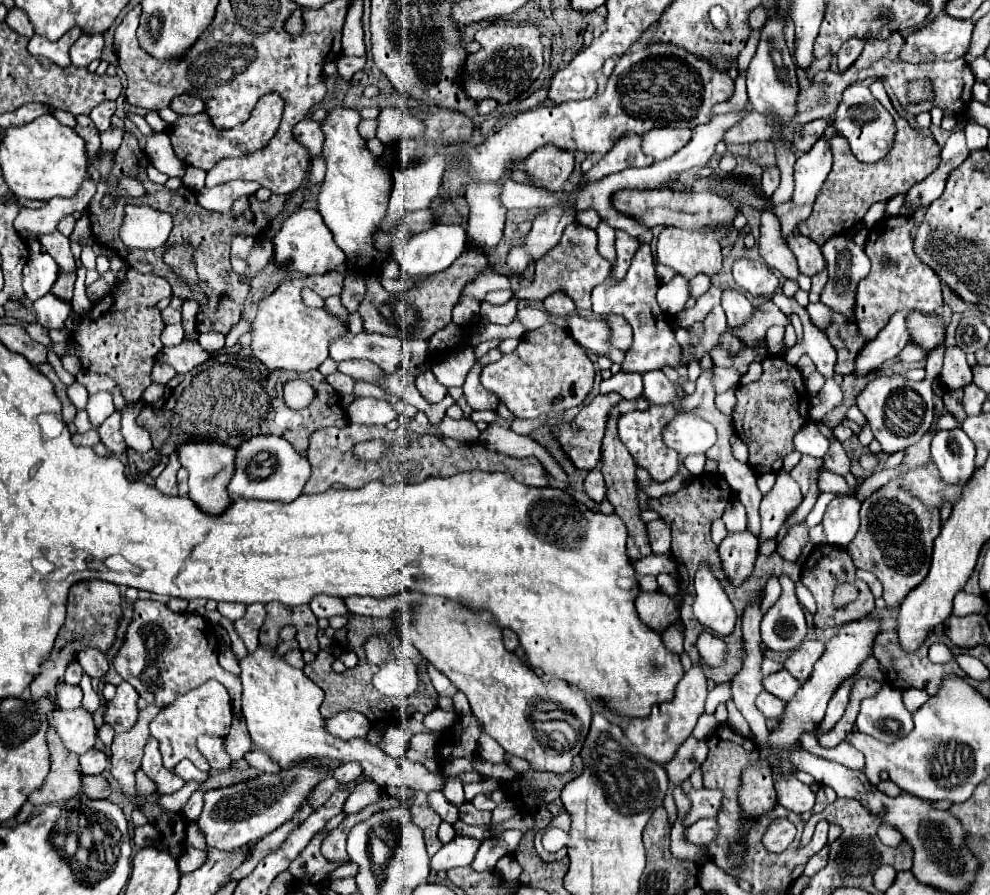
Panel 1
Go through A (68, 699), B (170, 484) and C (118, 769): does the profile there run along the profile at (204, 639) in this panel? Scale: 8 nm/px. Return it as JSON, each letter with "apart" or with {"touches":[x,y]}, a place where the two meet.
{"A":"apart","B":"apart","C":{"touches":[157,704]}}

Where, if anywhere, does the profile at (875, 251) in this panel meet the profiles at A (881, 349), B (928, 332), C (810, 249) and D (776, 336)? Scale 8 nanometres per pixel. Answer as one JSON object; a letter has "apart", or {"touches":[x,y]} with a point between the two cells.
{"A":{"touches":[888,320]},"B":{"touches":[922,312]},"C":"apart","D":"apart"}

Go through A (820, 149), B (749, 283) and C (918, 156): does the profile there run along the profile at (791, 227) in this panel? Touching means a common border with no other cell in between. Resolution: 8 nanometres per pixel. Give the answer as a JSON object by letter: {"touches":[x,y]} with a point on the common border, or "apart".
{"A":{"touches":[800,207]},"B":"apart","C":{"touches":[805,220]}}

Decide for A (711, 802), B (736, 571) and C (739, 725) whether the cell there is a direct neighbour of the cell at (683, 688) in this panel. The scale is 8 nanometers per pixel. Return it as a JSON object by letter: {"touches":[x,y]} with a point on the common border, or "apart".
{"A":"apart","B":"apart","C":"apart"}

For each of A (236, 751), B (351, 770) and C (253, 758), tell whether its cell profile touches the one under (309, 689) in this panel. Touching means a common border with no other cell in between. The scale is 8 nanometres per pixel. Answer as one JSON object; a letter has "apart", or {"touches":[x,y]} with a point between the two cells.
{"A":{"touches":[248,730]},"B":{"touches":[358,764]},"C":{"touches":[268,756]}}

